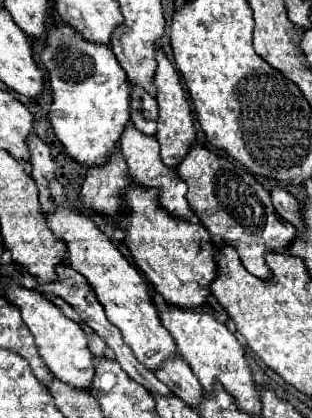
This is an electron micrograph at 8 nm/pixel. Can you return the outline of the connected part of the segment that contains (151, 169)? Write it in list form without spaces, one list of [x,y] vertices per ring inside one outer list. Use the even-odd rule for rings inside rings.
[[[128,123],[122,139],[120,139],[120,151],[130,167],[130,177],[134,183],[142,185],[142,187],[150,187],[150,189],[158,189],[160,191],[160,207],[166,209],[172,217],[182,219],[182,221],[192,221],[194,219],[194,211],[190,209],[188,201],[186,201],[186,183],[176,175],[176,171],[172,171],[170,167],[166,167],[160,159],[160,145],[156,141],[156,137],[144,135],[140,133],[132,123]]]

